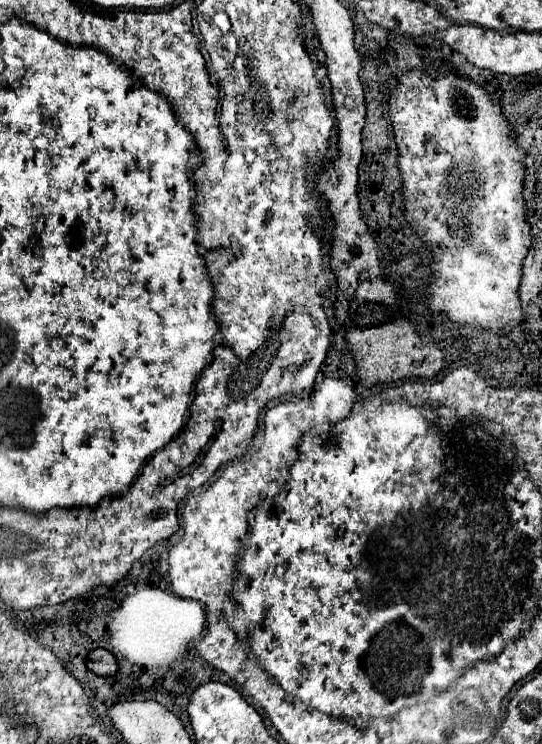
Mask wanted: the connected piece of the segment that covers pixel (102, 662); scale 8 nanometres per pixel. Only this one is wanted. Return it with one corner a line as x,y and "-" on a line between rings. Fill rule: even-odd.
104,648
90,652
86,666
90,670
94,670
94,674
98,674
98,676
114,676
118,672
118,662
116,662
114,654
104,650

